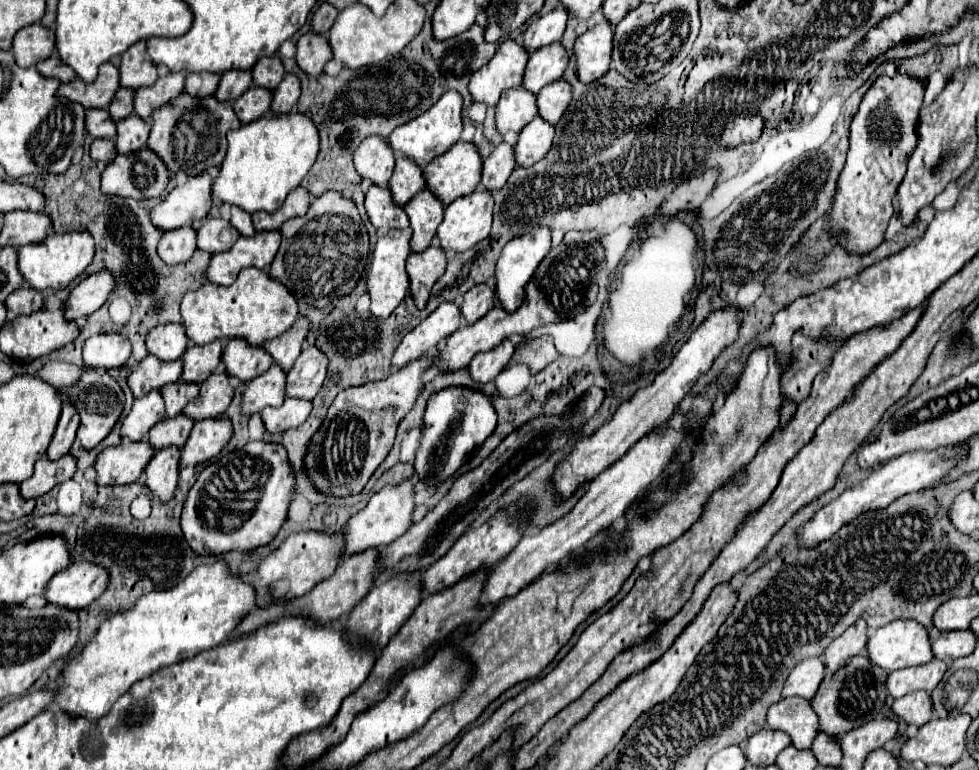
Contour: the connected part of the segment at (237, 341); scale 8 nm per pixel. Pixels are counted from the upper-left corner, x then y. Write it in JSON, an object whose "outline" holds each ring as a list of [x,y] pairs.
{"outline":[[[232,338],[222,352],[226,372],[242,382],[264,374],[272,366],[272,356],[264,346],[252,346],[244,338]]]}

